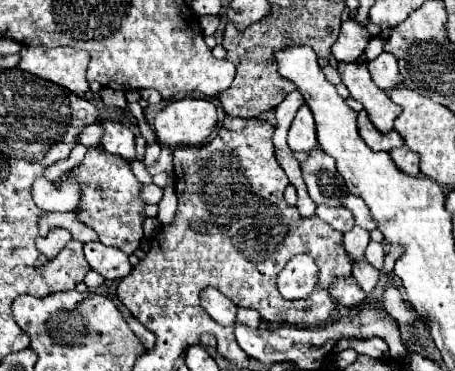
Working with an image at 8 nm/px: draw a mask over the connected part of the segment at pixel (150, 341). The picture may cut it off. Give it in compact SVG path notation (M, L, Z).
M134 317L129 319L129 325L131 325L131 330L141 339L141 342L145 345L147 350L150 350L155 345L155 335L146 329L137 319Z

